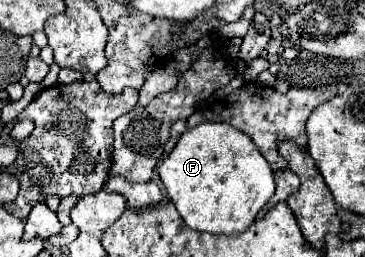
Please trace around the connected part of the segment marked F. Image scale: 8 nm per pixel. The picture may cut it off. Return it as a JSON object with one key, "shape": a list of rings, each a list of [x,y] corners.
{"shape":[[[203,122],[191,130],[187,130],[171,154],[159,166],[159,178],[167,190],[169,200],[179,210],[185,224],[197,232],[211,234],[239,234],[249,228],[257,216],[257,212],[267,204],[267,200],[275,192],[273,170],[269,162],[261,156],[257,146],[249,136],[241,130],[225,124],[225,122]]]}

